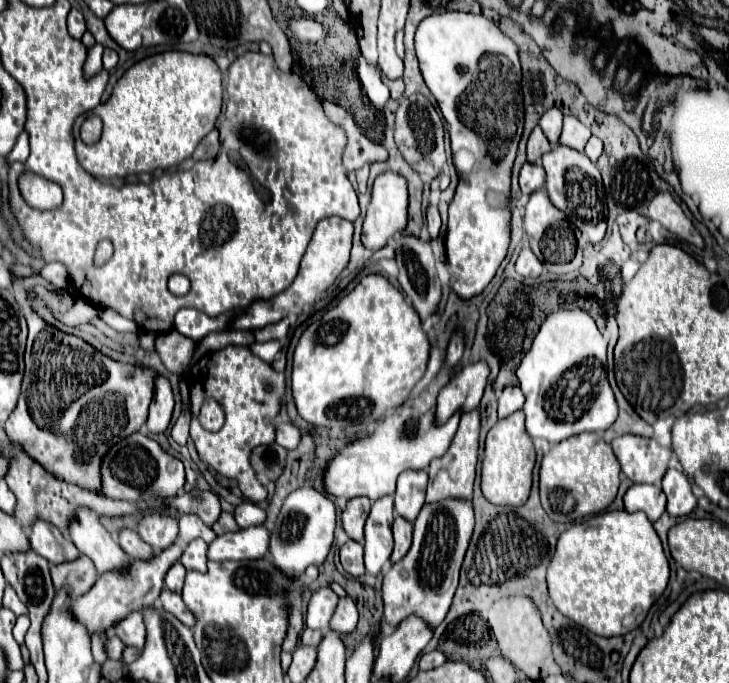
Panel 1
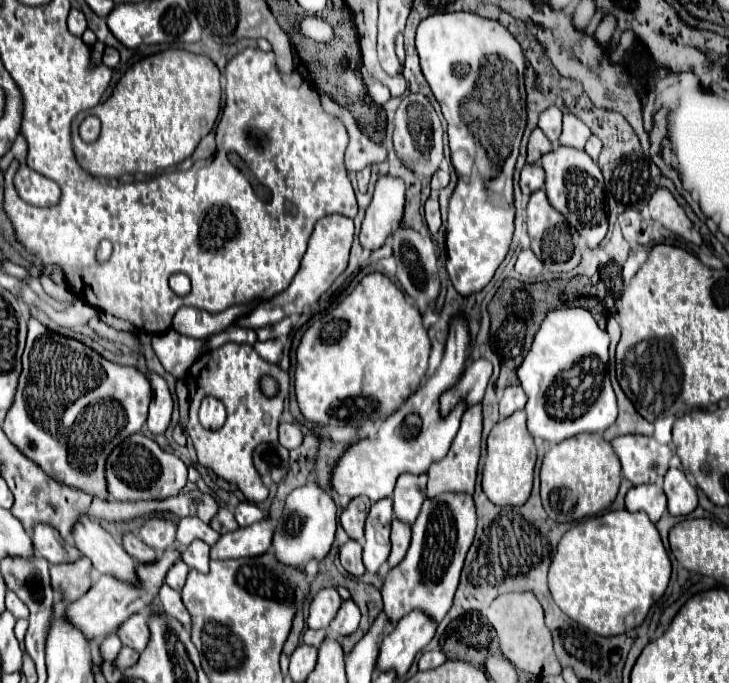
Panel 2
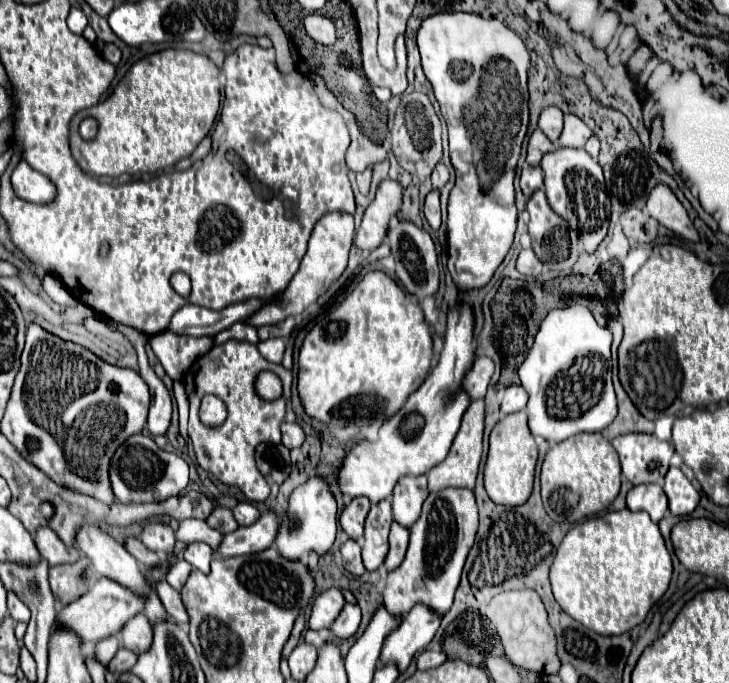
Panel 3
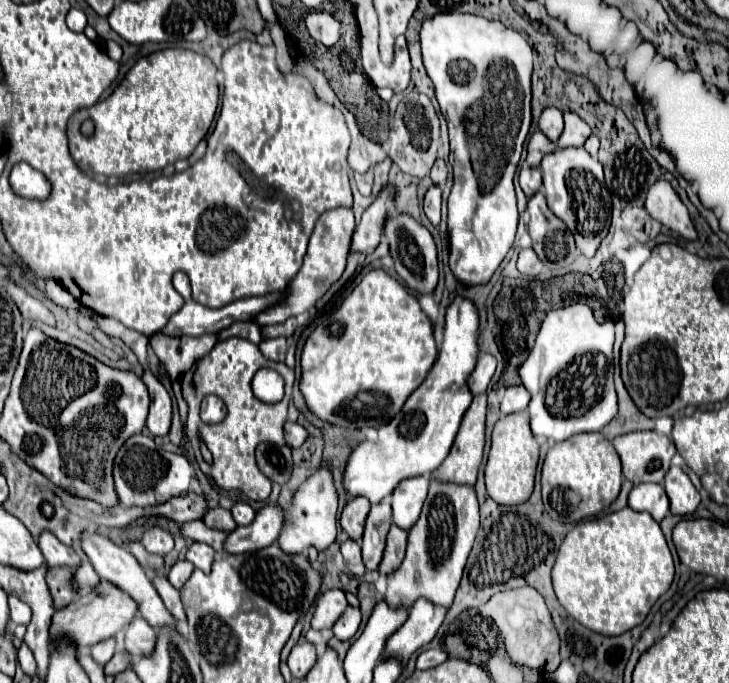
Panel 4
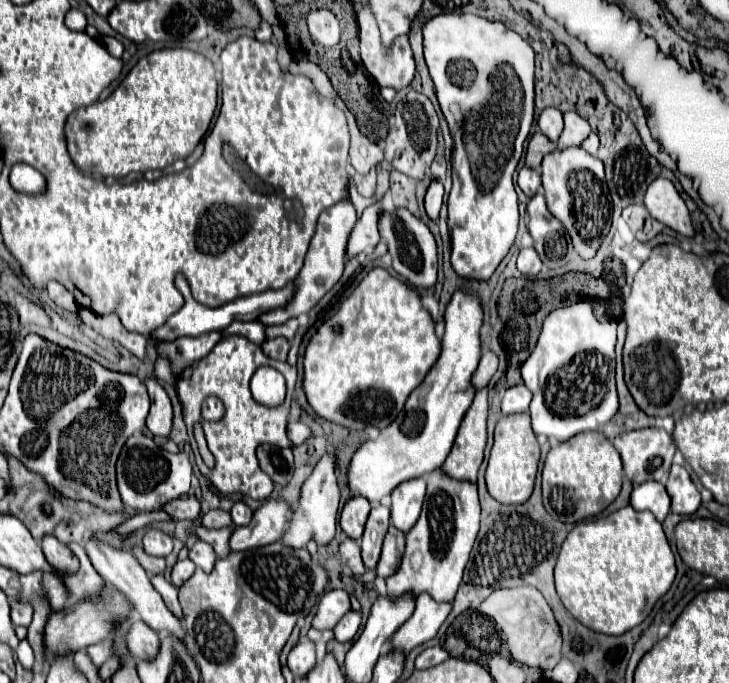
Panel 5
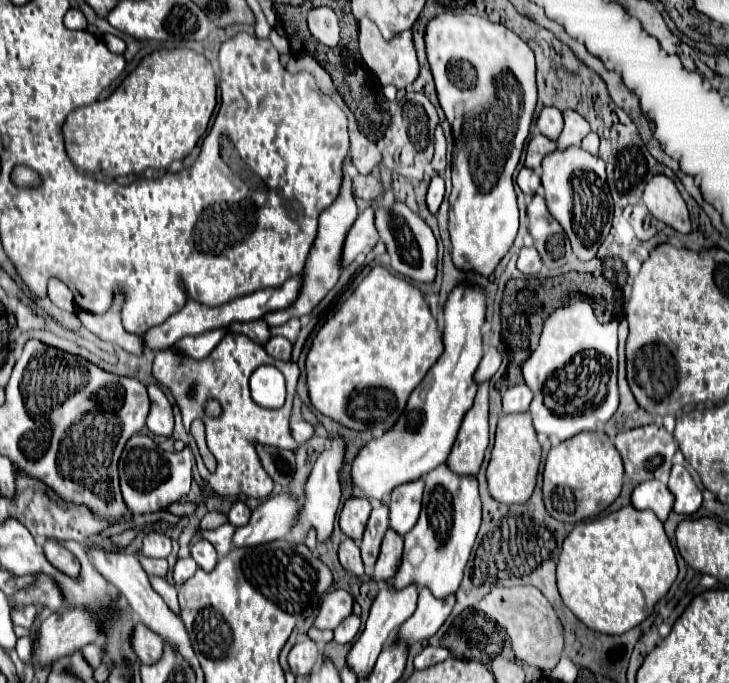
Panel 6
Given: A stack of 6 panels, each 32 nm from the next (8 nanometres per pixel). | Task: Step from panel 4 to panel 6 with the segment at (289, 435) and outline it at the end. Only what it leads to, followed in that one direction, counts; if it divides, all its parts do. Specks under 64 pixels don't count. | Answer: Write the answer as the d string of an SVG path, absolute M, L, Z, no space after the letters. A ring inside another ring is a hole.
M304 420L292 422L292 424L290 424L290 430L292 430L292 436L294 436L294 440L296 440L298 444L302 444L302 442L306 442L306 440L310 440L310 438L314 436L312 424L308 424L308 422L304 422Z

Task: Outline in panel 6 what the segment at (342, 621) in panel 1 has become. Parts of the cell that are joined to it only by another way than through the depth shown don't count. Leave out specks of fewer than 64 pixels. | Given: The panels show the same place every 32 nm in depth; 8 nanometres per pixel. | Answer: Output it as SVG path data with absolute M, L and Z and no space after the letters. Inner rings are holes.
M356 614L348 616L336 630L334 630L334 640L338 644L346 644L346 642L352 642L354 636L358 634L358 628L360 628L360 618Z

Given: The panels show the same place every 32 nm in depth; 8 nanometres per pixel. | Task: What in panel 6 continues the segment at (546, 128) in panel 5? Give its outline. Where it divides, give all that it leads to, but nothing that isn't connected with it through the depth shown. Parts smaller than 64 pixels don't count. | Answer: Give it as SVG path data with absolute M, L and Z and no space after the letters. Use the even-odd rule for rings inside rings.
M544 108L536 120L538 130L550 138L550 140L558 140L560 132L562 132L562 112L558 108Z

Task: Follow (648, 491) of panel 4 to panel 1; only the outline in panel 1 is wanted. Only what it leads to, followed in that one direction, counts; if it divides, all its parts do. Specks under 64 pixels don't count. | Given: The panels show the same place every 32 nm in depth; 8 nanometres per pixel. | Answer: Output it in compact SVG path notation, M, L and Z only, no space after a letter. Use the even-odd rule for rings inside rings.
M634 484L626 496L624 496L624 504L628 512L646 512L646 516L656 522L664 510L666 510L666 496L662 492L660 486L652 486L652 484Z

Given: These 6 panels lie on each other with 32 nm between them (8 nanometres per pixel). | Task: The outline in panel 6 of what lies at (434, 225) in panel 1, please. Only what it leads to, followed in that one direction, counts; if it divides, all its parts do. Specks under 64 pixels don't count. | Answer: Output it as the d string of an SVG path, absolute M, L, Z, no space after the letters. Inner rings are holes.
M434 174L432 180L430 180L430 188L428 188L428 196L426 196L426 202L428 202L428 208L430 212L438 212L440 208L440 202L444 198L444 178L440 174Z

